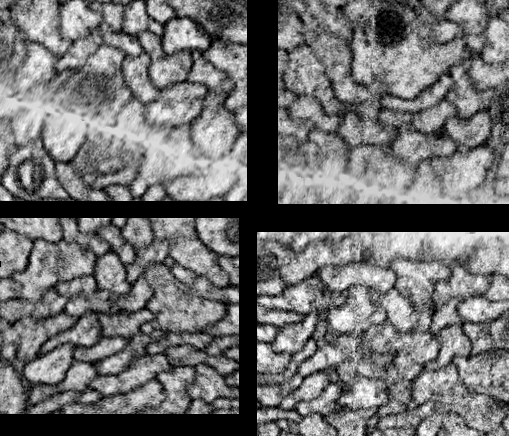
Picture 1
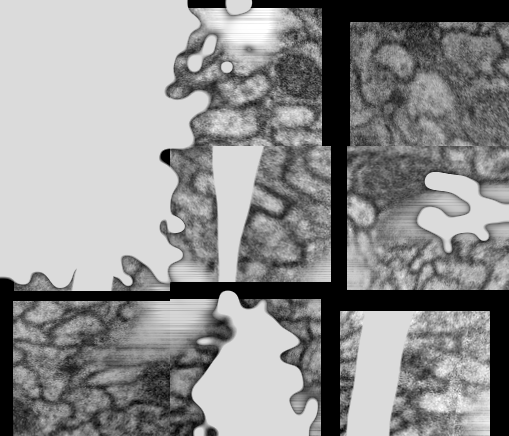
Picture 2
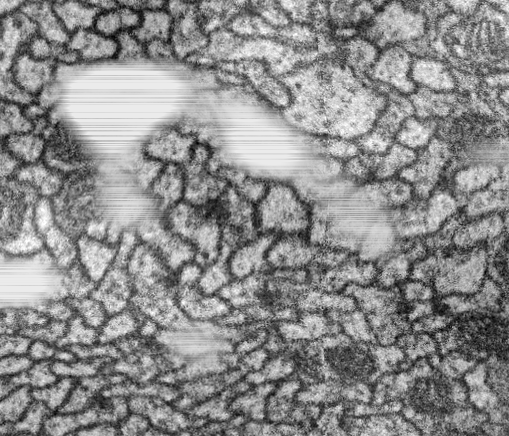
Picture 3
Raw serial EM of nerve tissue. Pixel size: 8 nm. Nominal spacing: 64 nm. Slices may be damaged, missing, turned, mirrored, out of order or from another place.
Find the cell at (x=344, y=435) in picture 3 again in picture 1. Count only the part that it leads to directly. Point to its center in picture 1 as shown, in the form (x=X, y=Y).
(x=350, y=434)

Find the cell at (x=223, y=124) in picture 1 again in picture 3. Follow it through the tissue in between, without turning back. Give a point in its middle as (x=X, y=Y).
(x=201, y=189)

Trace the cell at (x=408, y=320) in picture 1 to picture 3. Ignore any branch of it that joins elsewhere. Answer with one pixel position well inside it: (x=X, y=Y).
(x=355, y=324)

